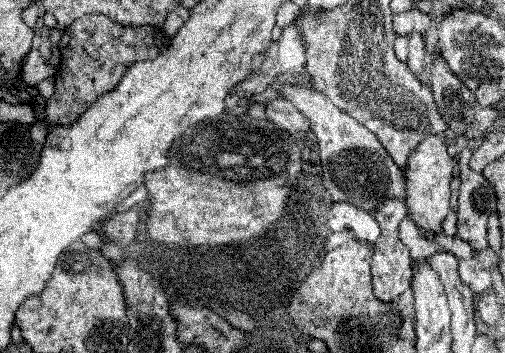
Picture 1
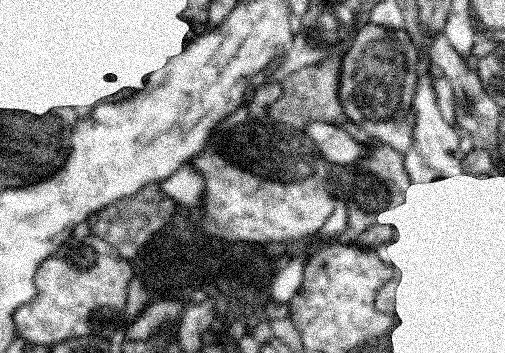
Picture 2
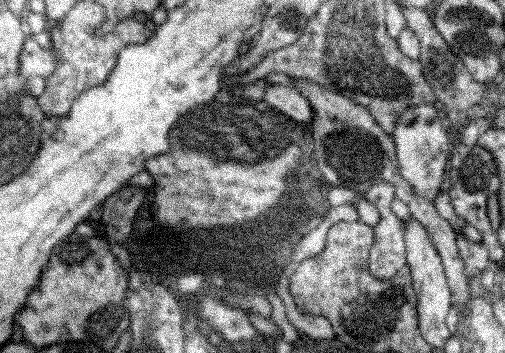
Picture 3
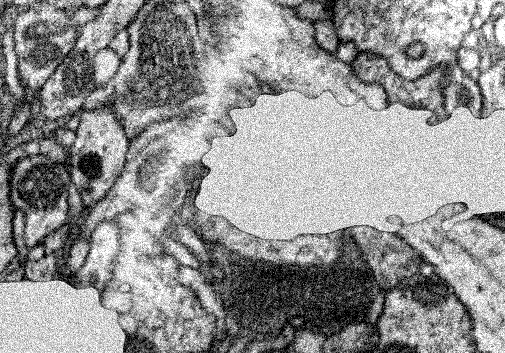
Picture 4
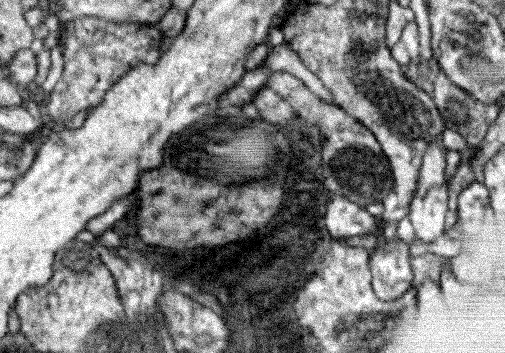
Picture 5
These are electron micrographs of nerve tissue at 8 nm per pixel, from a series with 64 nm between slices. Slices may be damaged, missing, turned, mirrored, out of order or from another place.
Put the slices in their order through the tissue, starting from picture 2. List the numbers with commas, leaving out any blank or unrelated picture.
2, 4, 3, 1, 5

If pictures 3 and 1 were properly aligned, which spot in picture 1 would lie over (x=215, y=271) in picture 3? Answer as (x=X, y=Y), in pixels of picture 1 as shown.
(x=218, y=288)

